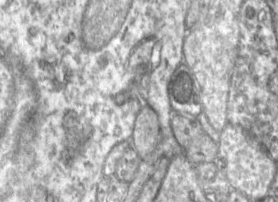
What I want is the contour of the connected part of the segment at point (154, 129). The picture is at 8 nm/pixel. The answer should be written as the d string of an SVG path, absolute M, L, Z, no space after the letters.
M144 106L137 114L130 145L141 160L150 156L161 140L159 119L156 112Z

